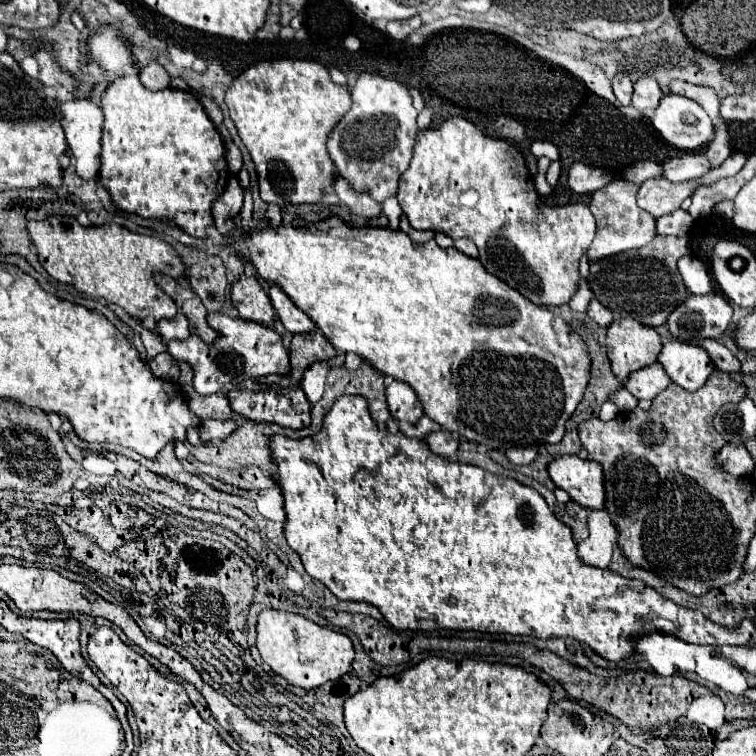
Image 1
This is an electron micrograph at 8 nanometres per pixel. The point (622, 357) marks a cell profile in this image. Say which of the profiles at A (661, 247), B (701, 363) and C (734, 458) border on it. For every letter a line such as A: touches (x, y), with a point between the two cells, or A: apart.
A: touches (635, 319)
B: touches (660, 351)
C: apart

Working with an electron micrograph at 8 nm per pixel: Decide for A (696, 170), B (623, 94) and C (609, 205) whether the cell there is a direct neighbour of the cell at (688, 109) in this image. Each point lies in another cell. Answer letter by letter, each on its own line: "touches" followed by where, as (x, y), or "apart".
A: touches (690, 152)
B: apart
C: apart

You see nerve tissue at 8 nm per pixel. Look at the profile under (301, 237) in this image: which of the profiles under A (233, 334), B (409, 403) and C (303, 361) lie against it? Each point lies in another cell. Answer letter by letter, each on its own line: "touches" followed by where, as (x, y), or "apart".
A: apart
B: touches (414, 393)
C: touches (328, 340)

